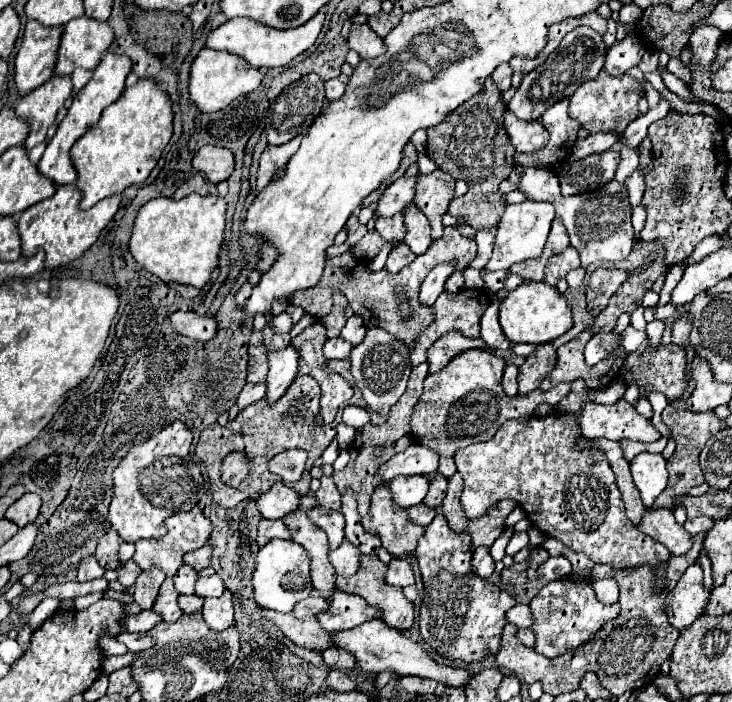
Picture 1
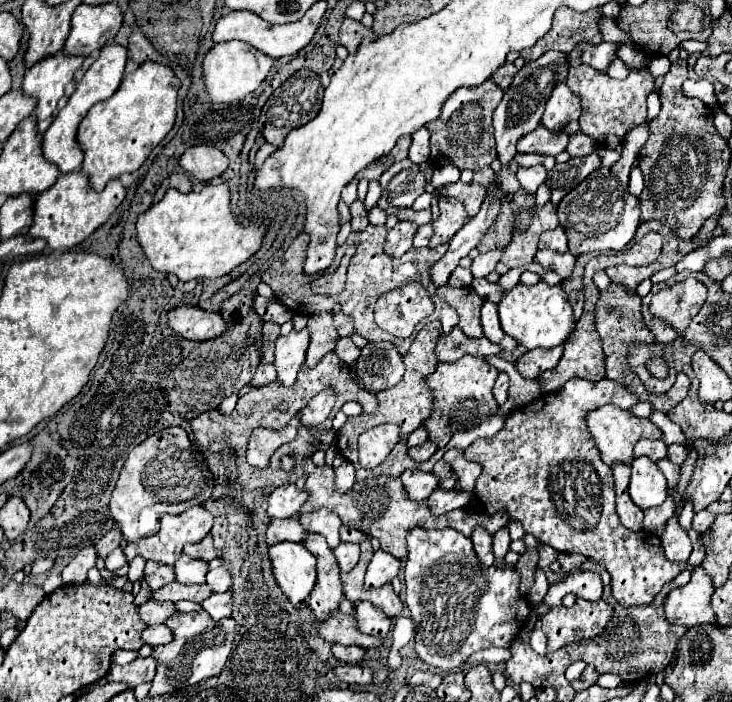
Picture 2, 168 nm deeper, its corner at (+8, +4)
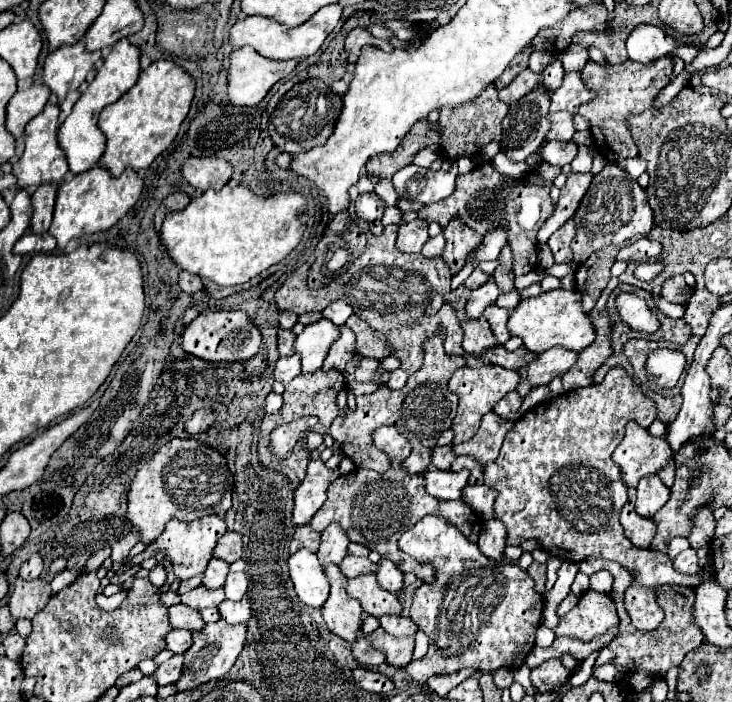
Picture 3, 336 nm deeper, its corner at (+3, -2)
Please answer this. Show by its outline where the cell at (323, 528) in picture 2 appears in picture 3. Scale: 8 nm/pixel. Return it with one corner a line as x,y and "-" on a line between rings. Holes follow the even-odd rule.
329,524
321,534
321,546
317,552
321,566
341,564
341,560
347,556
347,546
349,538
343,532
343,528
339,524

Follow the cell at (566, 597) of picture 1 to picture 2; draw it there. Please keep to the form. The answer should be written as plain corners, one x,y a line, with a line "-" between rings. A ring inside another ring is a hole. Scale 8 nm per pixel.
578,598
574,606
558,606
542,616
542,630
548,638
546,656
566,644
594,638
602,632
612,616
612,606
604,600
588,602

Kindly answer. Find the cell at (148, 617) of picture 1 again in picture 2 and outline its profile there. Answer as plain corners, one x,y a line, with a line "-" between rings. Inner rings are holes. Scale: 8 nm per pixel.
148,600
138,606
138,614
142,620
146,620
148,626
162,624
166,620
166,616
174,614
174,610
176,610
174,604
162,604
162,602
154,602
154,600

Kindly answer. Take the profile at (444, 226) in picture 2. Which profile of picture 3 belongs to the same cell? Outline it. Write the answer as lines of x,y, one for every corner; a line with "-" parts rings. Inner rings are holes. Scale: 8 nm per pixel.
453,218
447,224
447,228
443,230
443,236
447,240
443,260
447,262
451,274
455,276
467,264
469,254
481,244
483,238
475,230
467,228
459,218

